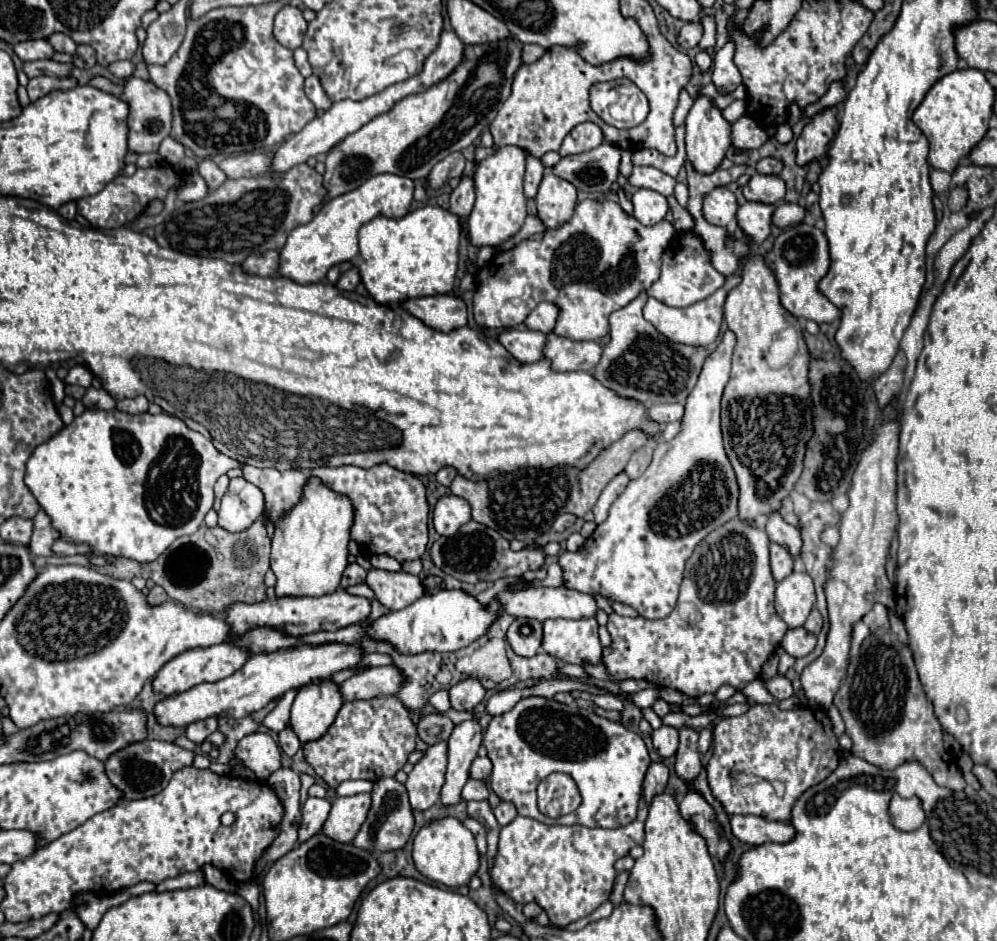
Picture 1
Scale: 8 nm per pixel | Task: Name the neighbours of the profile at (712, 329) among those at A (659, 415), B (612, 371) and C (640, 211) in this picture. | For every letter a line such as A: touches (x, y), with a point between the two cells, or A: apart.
A: apart
B: touches (664, 335)
C: apart

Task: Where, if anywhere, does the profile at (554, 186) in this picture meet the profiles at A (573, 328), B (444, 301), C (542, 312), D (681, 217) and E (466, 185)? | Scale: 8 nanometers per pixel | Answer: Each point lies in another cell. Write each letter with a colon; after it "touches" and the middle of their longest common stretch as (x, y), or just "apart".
A: touches (566, 221)
B: apart
C: apart
D: apart
E: apart

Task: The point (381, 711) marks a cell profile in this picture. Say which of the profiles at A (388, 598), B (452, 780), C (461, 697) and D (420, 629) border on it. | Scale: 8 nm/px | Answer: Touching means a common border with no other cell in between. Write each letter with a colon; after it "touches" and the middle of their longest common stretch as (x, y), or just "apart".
A: apart
B: apart
C: apart
D: apart

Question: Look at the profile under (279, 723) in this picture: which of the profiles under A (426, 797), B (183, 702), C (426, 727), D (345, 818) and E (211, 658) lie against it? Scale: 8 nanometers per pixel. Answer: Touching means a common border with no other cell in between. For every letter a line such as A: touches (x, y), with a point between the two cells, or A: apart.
A: apart
B: touches (286, 692)
C: apart
D: apart
E: apart

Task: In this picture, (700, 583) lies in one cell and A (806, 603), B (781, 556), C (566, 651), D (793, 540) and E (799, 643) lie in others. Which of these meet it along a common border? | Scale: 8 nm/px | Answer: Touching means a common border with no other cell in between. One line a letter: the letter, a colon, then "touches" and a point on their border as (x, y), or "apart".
A: touches (775, 608)
B: touches (769, 563)
C: touches (601, 654)
D: touches (766, 533)
E: touches (782, 639)

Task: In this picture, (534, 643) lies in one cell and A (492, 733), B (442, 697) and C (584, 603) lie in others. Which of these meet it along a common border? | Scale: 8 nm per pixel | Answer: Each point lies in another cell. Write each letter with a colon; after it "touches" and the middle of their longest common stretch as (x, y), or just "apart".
A: apart
B: apart
C: touches (529, 617)

